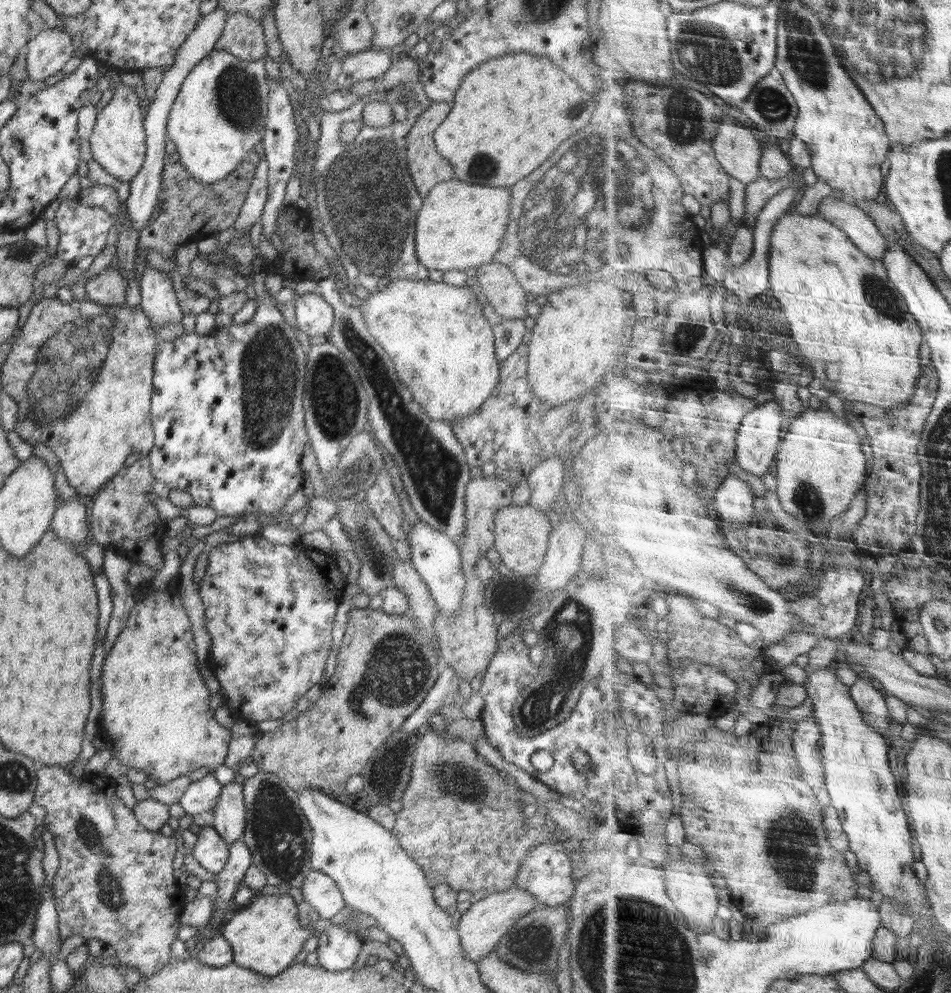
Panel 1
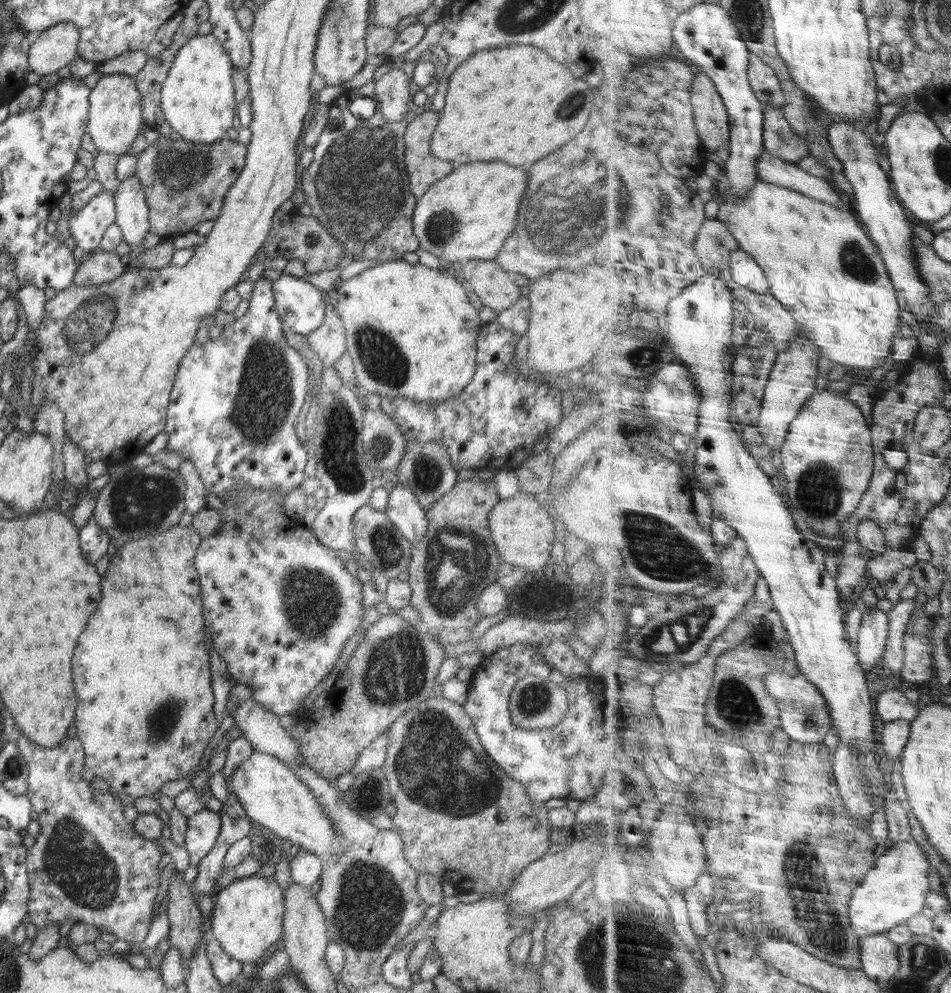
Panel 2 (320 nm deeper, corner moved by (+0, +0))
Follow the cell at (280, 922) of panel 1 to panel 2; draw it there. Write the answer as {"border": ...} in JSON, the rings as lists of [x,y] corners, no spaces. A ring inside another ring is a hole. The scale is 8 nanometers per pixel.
{"border":[[[250,875],[233,880],[228,886],[215,892],[215,906],[212,910],[212,931],[220,947],[234,960],[243,964],[260,965],[261,958],[271,946],[276,946],[284,932],[284,895],[283,889],[274,879]]]}

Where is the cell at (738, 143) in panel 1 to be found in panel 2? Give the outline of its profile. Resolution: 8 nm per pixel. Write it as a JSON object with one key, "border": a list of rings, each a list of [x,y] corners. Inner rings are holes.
{"border":[[[700,70],[695,75],[692,102],[696,107],[697,125],[704,146],[707,146],[715,158],[718,148],[732,143],[729,110],[711,76]]]}

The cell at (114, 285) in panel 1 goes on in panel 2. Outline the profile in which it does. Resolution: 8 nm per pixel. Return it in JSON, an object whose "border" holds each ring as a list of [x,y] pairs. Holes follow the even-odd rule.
{"border":[[[98,250],[86,255],[78,265],[73,285],[90,286],[114,280],[120,277],[126,266],[116,252]]]}

